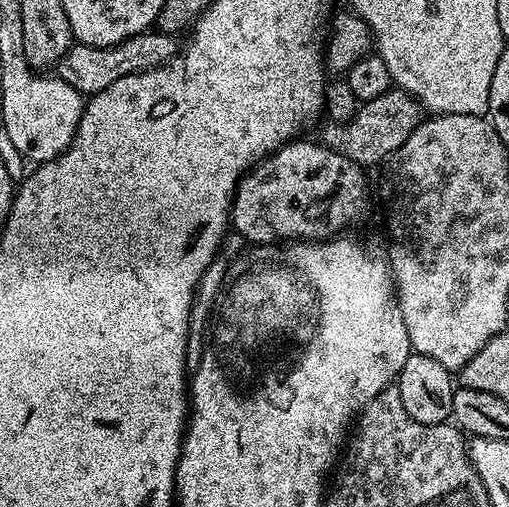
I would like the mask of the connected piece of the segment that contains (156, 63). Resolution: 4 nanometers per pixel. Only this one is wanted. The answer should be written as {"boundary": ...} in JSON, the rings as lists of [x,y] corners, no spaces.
{"boundary":[[[150,29],[140,35],[124,39],[113,47],[92,47],[74,42],[63,53],[63,57],[55,65],[55,74],[62,79],[67,87],[78,91],[82,97],[98,95],[107,89],[107,85],[115,85],[128,75],[142,75],[145,71],[156,71],[158,67],[166,64],[171,59],[176,59],[179,54],[178,40],[172,35],[165,34],[160,29]]]}

